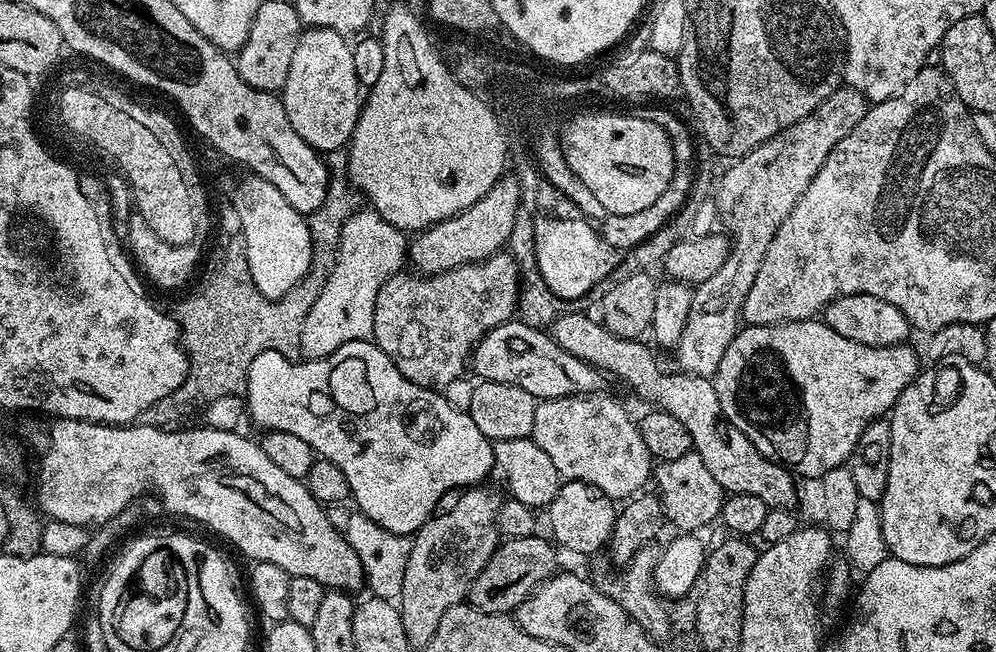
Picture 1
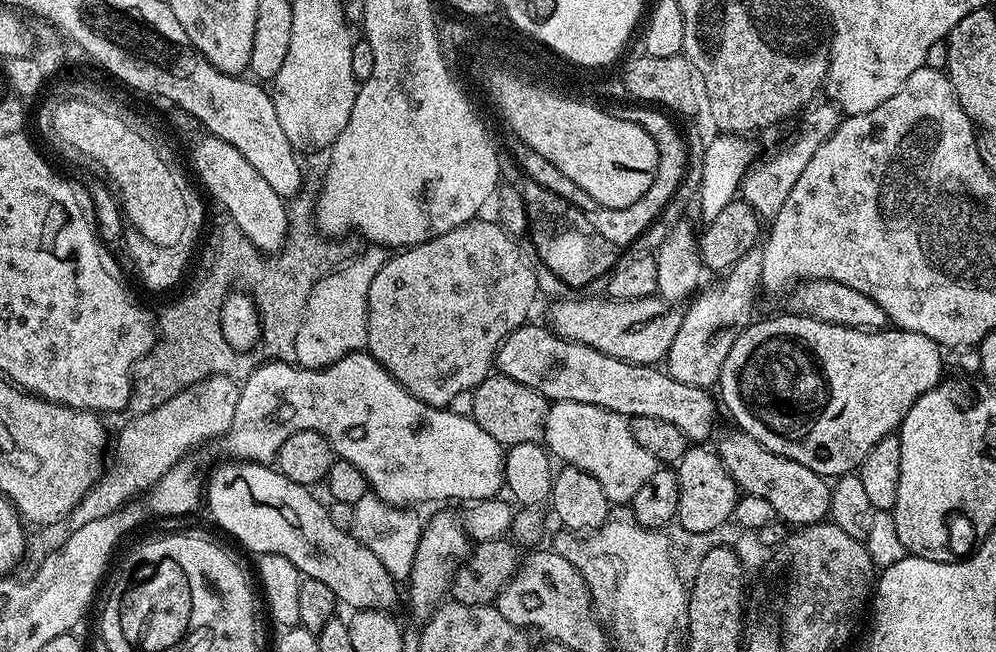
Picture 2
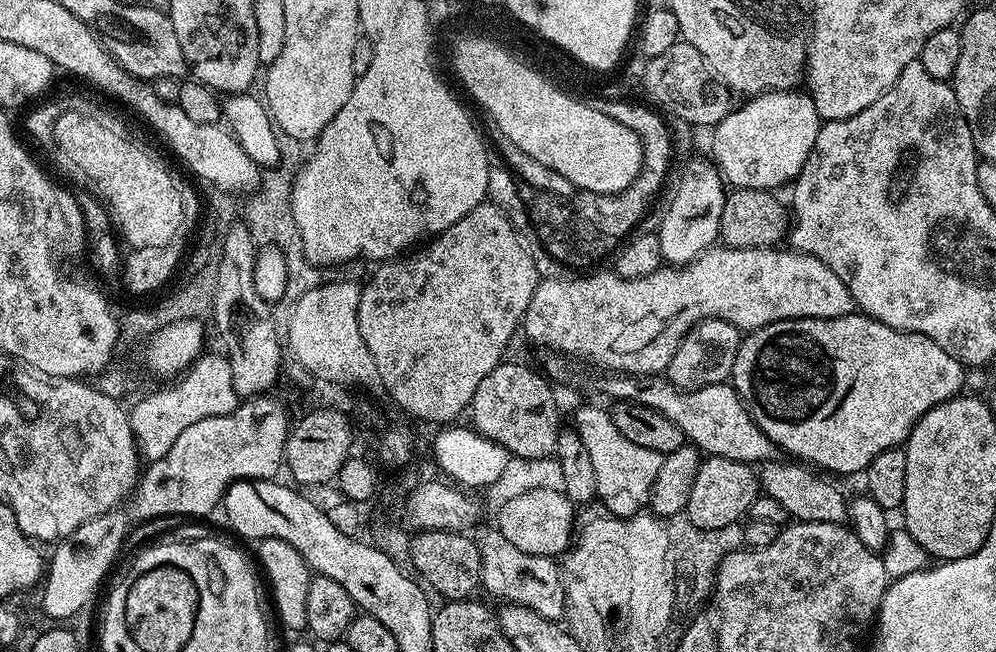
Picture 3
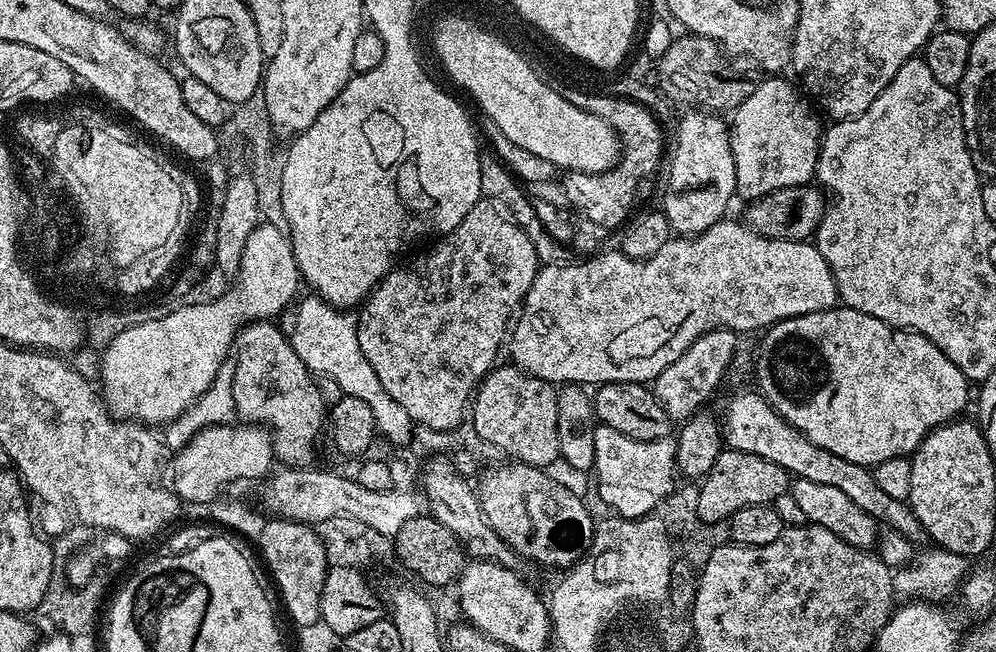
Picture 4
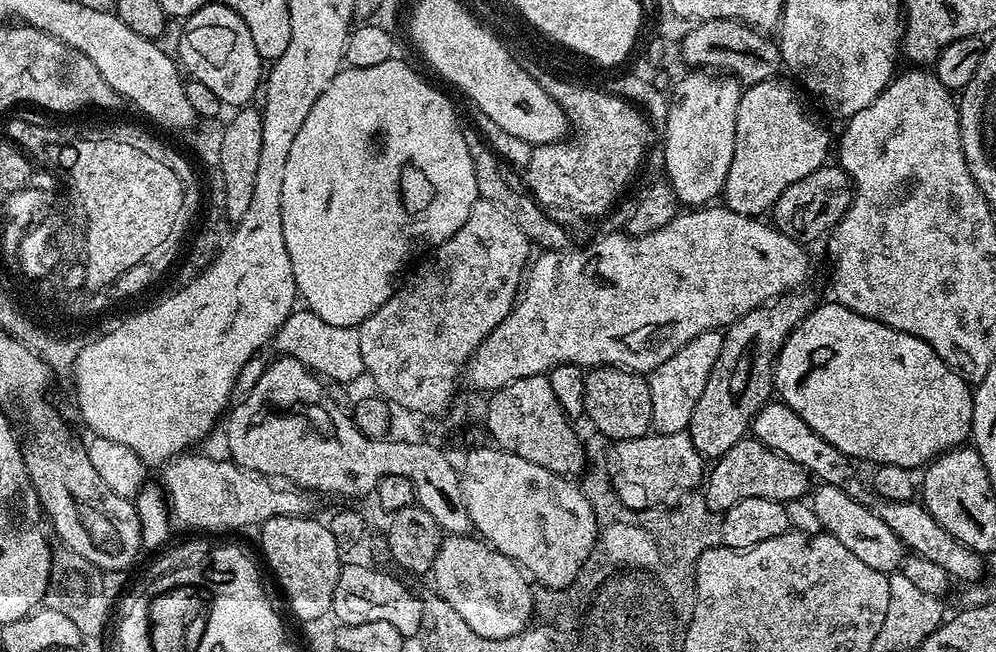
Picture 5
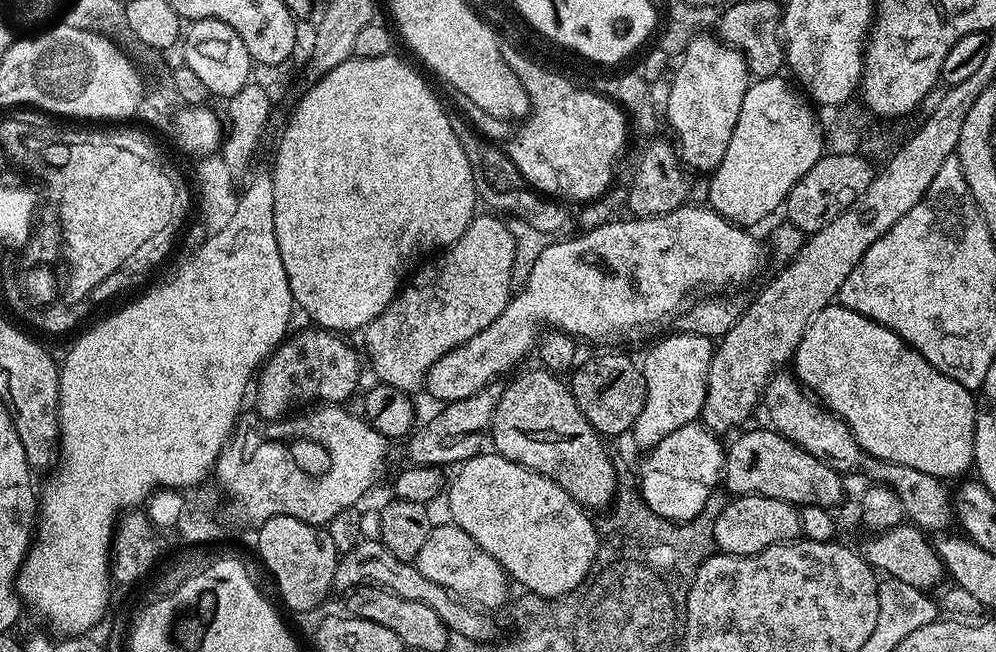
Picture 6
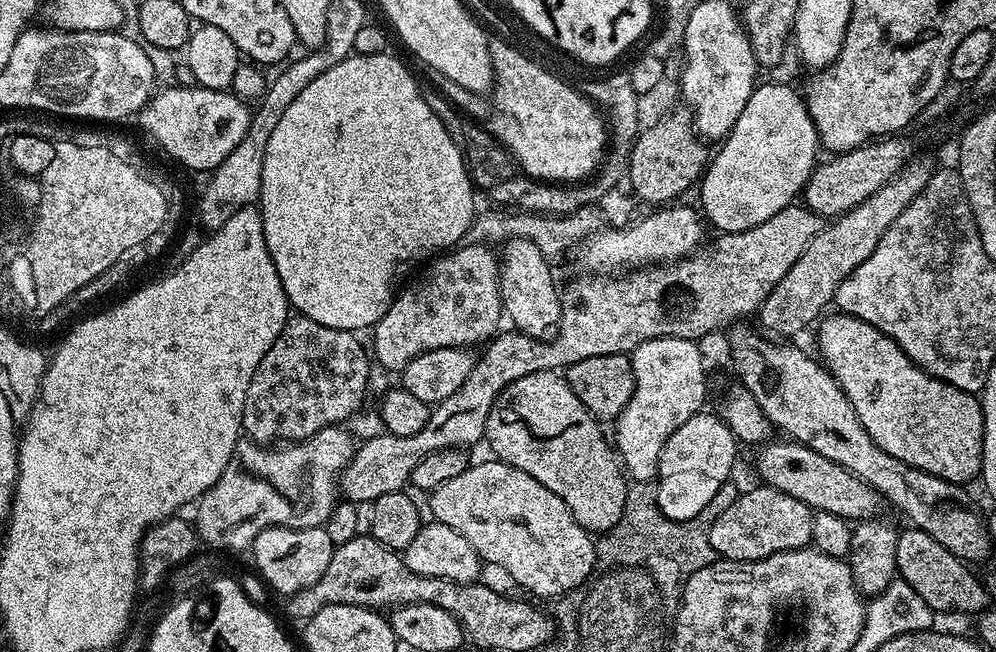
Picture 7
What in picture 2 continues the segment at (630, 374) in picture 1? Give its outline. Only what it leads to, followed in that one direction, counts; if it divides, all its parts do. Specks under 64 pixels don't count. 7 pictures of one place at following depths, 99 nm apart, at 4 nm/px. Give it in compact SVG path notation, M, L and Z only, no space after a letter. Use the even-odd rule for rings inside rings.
M731 431L721 434L714 451L741 493L755 494L757 498L770 502L777 517L789 526L819 524L828 516L832 490L825 477L814 474L814 470L790 458L775 456L745 432Z

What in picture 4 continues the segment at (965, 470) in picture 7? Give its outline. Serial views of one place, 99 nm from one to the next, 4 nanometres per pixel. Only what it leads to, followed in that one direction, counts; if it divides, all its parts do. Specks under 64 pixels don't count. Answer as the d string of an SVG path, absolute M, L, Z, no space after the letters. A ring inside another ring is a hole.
M837 306L828 308L825 312L811 312L805 316L795 316L789 320L779 320L771 328L763 333L764 341L760 344L760 353L754 356L754 368L756 364L756 384L764 401L776 411L790 426L794 426L814 446L822 446L822 450L830 450L830 454L838 454L838 458L846 458L846 462L854 462L865 466L875 466L886 462L886 458L898 458L899 456L911 457L912 453L920 447L920 443L941 424L947 424L949 420L955 420L960 412L968 404L968 388L970 381L922 334L910 332L903 328L892 328L886 322L878 318L870 318L870 314L862 314L853 308Z

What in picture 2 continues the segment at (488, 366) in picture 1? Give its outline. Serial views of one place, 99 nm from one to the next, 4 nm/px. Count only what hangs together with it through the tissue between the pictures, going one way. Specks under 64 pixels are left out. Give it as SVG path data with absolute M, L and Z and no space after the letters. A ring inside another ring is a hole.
M533 322L521 325L501 342L494 364L499 375L530 386L530 390L542 394L549 402L586 402L625 418L658 418L670 422L670 426L678 426L690 442L704 442L716 424L718 400L709 389L686 386L686 382L669 376L663 367L631 364L602 354L588 344L564 340L548 326L539 328Z

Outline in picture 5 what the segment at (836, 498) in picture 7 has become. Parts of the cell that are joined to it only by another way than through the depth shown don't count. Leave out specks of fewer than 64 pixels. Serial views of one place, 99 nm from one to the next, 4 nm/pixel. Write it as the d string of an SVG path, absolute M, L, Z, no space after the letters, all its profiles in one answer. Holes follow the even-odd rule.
M745 438L730 446L730 450L711 465L702 484L702 495L712 512L723 514L730 506L742 502L742 498L770 498L781 502L803 500L810 492L808 480L809 472L798 466L798 462L770 450L754 438Z

